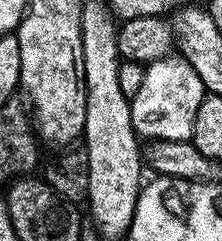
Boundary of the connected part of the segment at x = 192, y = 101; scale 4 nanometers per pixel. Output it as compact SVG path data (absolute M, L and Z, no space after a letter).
M179 55L165 56L143 69L144 77L130 96L132 125L137 137L145 141L185 140L191 141L198 106L204 101L206 91L194 68Z

